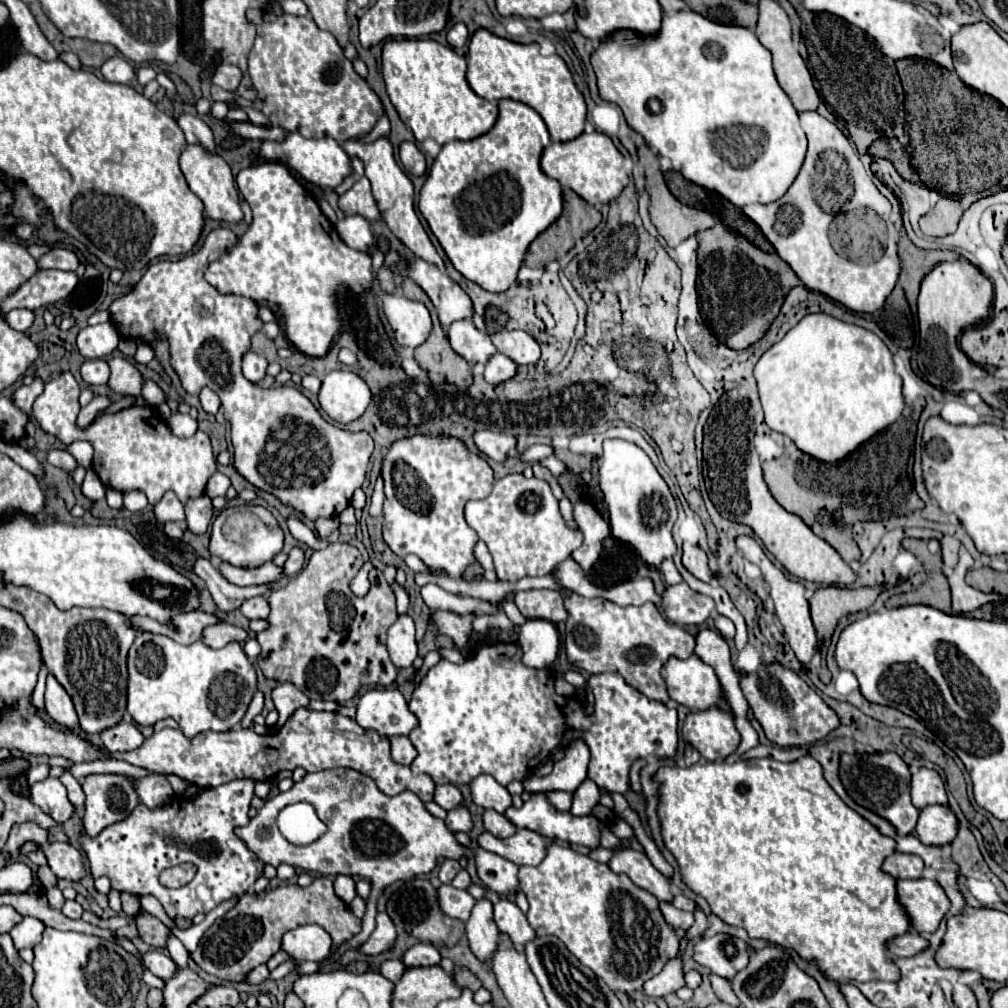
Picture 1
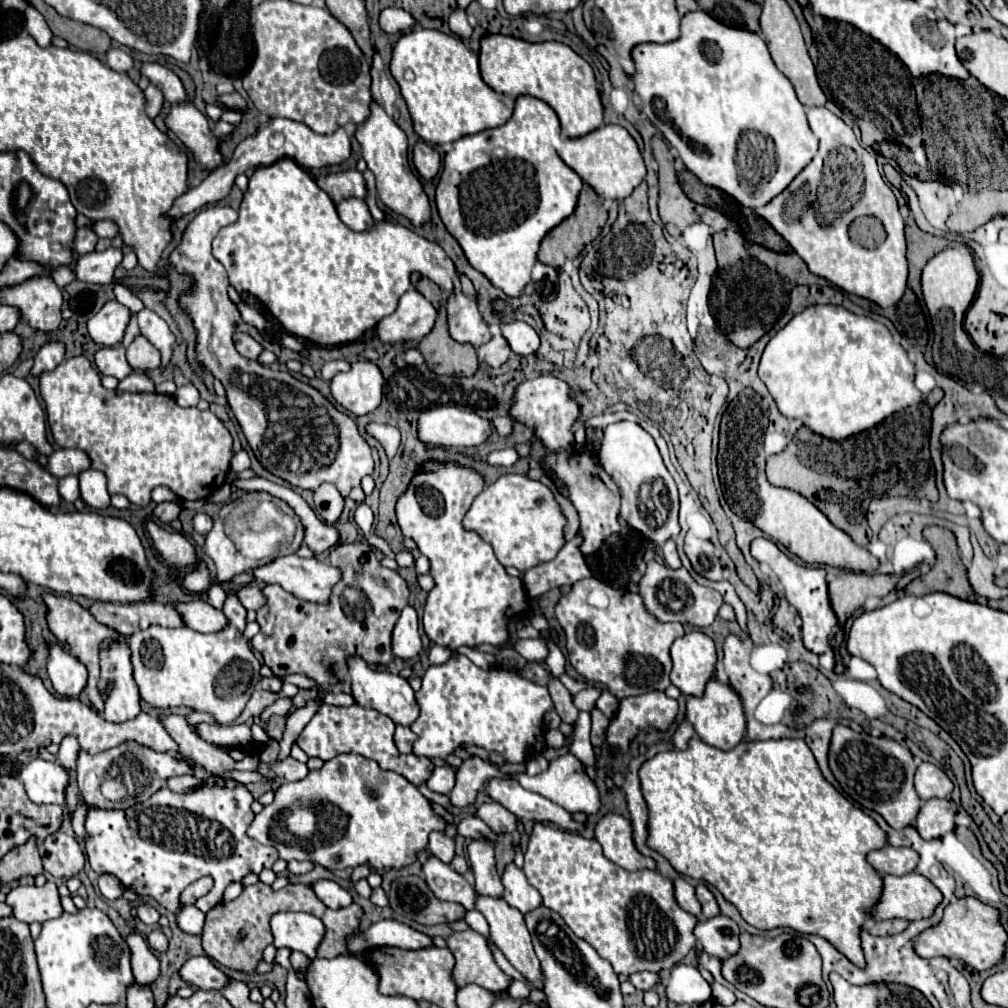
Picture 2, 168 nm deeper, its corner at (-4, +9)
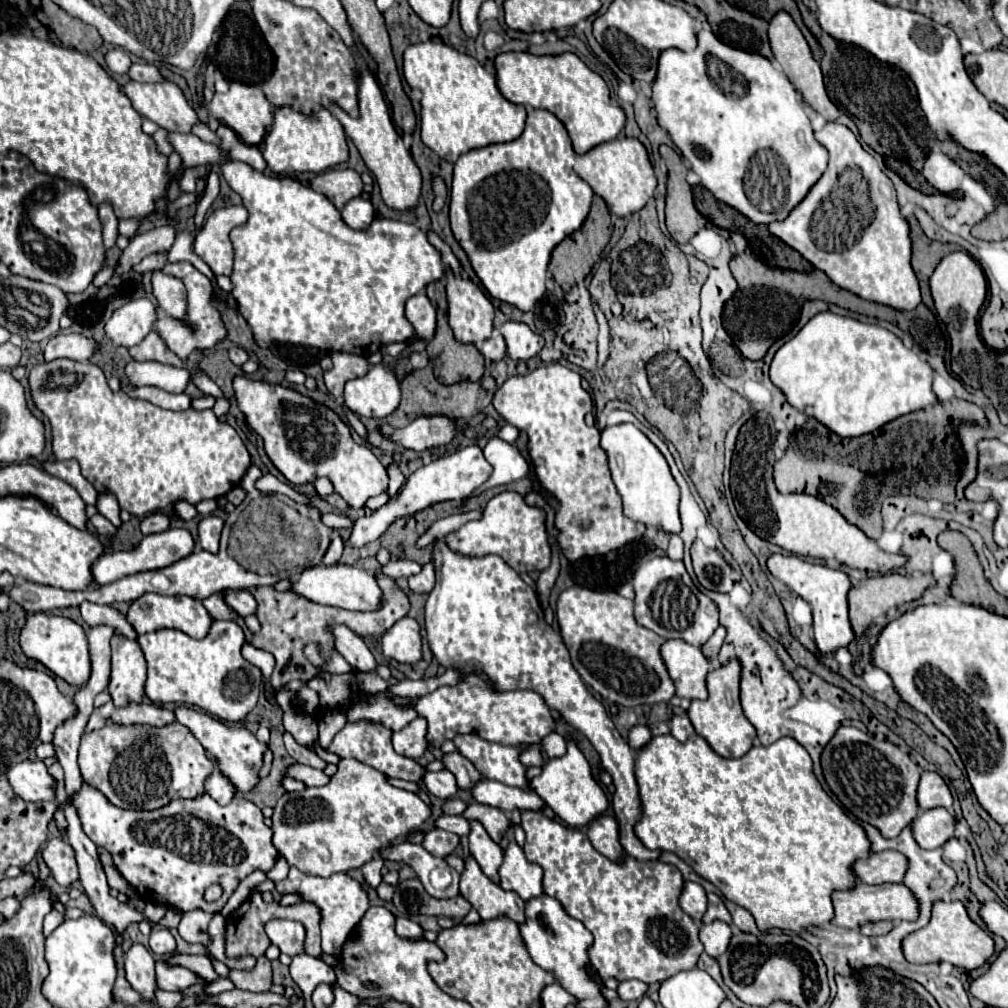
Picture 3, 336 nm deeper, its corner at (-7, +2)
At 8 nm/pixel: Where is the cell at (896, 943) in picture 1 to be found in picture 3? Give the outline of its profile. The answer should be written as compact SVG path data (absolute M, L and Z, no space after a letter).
M880 920L880 922L864 924L864 926L860 928L860 932L862 932L864 936L882 936L882 934L888 934L888 932L892 930L892 926L894 926L894 922L890 922L890 920Z

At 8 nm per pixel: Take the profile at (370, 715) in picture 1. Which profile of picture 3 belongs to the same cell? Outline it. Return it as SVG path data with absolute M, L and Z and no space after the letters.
M344 624L334 626L332 630L334 636L334 646L336 650L360 672L376 672L376 660L370 652L370 648L366 646L366 642L352 632L350 628L346 628Z

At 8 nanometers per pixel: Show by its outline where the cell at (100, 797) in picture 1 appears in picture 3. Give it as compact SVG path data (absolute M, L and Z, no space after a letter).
M178 722L162 728L134 724L92 730L82 736L78 764L82 778L124 810L156 810L176 798L198 798L206 792L206 778L214 770L208 752Z

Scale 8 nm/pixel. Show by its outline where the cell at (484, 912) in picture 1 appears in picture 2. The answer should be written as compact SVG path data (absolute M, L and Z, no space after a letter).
M471 841L467 855L475 873L475 891L487 893L487 897L503 897L501 877L495 871L493 845L487 841Z

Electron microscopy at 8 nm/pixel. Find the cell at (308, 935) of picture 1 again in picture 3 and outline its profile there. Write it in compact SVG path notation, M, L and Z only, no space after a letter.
M270 920L266 922L266 934L280 952L288 956L296 956L304 950L304 926L294 920Z

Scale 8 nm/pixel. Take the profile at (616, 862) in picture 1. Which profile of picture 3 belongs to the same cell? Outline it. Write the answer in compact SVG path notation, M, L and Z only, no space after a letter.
M598 816L588 824L588 838L598 852L602 852L610 860L618 860L624 850L618 840L618 822L612 816Z

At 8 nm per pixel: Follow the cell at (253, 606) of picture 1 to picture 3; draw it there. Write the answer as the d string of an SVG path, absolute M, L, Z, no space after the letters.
M230 590L230 592L226 592L224 600L240 616L248 616L248 614L256 612L256 600L250 594L250 590Z

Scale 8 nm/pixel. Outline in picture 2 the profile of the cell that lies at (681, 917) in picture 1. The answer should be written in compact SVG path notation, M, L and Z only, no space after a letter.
M675 879L673 881L673 885L675 885L675 901L677 901L677 905L681 907L681 909L685 909L687 913L691 913L691 915L695 915L697 919L701 919L701 905L699 905L699 901L695 899L695 887L693 885L689 885L685 879Z

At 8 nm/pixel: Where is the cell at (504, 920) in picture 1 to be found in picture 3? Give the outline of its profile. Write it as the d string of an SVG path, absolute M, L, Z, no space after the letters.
M510 842L504 848L504 862L498 868L500 886L504 890L514 890L520 894L522 900L530 900L534 896L540 896L542 890L542 868L538 864L532 864L526 860L524 850Z

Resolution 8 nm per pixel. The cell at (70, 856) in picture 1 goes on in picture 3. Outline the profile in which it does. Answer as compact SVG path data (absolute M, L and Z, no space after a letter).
M50 838L44 844L42 850L44 862L48 864L48 868L52 870L52 878L62 884L62 886L70 886L78 880L78 864L74 858L74 850L70 848L70 844L62 838Z

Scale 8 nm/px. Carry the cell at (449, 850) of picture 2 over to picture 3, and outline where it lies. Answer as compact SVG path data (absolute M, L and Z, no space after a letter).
M434 828L434 830L430 830L430 832L424 836L422 846L424 846L432 856L446 858L446 856L452 854L454 848L458 846L458 836L452 834L452 832Z

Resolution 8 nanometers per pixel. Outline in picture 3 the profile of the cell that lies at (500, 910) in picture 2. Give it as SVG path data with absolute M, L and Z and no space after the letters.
M474 856L464 858L464 872L460 874L460 894L484 920L498 916L510 916L518 924L524 920L524 900L516 892L506 892L500 884L490 880L482 872Z

